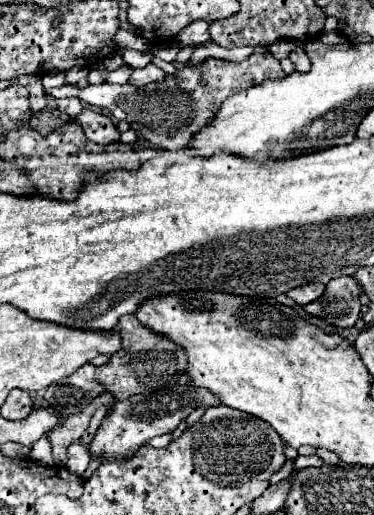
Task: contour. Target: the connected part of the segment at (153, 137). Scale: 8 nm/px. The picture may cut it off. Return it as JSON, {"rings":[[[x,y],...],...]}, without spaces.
{"rings":[[[257,48],[243,62],[227,62],[219,58],[207,58],[199,64],[185,62],[185,68],[177,70],[175,74],[167,74],[165,80],[141,88],[135,88],[131,84],[113,86],[107,82],[87,88],[65,84],[61,88],[49,90],[47,94],[51,94],[53,98],[75,96],[89,106],[107,108],[117,120],[125,120],[131,126],[131,130],[135,130],[137,136],[147,140],[151,146],[171,152],[187,152],[191,150],[189,146],[193,136],[215,118],[213,114],[219,112],[221,104],[229,96],[243,92],[255,84],[261,84],[267,78],[281,80],[281,76],[285,74],[279,66],[279,60],[275,60],[271,52],[267,52],[267,48]]]}

